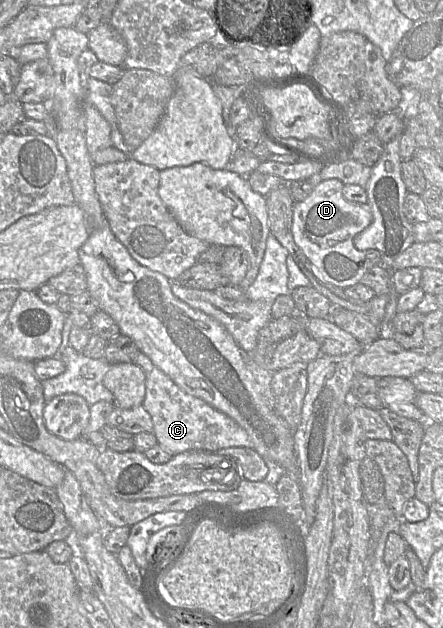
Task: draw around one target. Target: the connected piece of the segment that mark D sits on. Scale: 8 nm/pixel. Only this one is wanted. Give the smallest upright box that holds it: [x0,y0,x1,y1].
[292,179,380,290]

